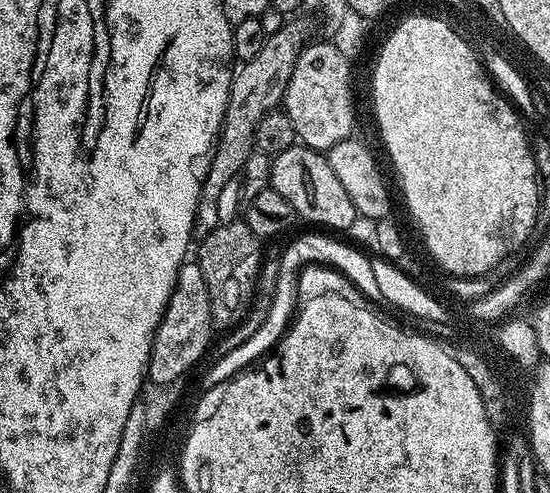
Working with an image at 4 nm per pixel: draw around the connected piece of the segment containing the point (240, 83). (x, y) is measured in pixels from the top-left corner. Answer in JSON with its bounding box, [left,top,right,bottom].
[196,25,303,235]

